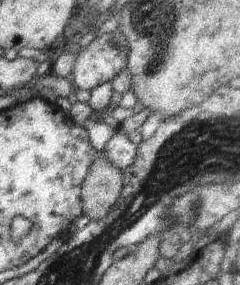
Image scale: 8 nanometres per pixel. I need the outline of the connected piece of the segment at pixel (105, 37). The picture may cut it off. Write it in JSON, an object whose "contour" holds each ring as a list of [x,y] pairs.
{"contour":[[[118,30],[113,33],[97,35],[96,38],[76,53],[73,67],[73,86],[75,89],[91,92],[93,88],[111,82],[127,66],[128,44],[127,38]]]}

